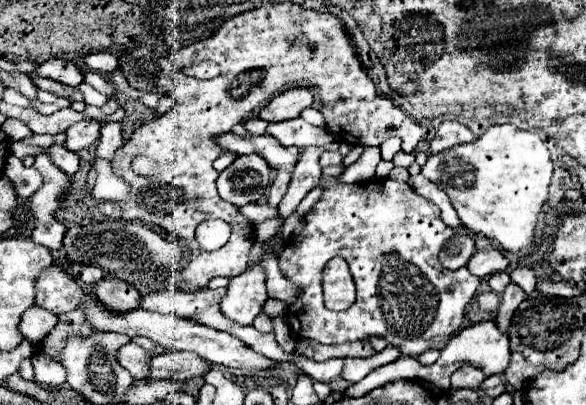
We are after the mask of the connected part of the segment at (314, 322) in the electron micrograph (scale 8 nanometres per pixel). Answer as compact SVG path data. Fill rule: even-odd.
M343 165L323 167L319 187L323 189L319 201L305 215L305 227L301 233L287 243L287 249L279 257L279 269L299 287L299 297L287 307L287 317L291 329L305 339L313 339L323 345L345 343L345 341L363 341L367 335L377 335L387 339L389 345L399 347L403 355L417 357L427 349L441 349L465 317L465 307L473 301L481 279L471 275L469 269L457 269L455 273L441 267L437 253L441 243L453 235L453 229L441 221L439 207L417 195L407 183L393 179L375 179L367 183L347 185L339 181L339 175L345 171ZM343 257L349 263L351 275L357 287L357 301L347 311L329 311L323 305L321 291L321 273L329 259Z

